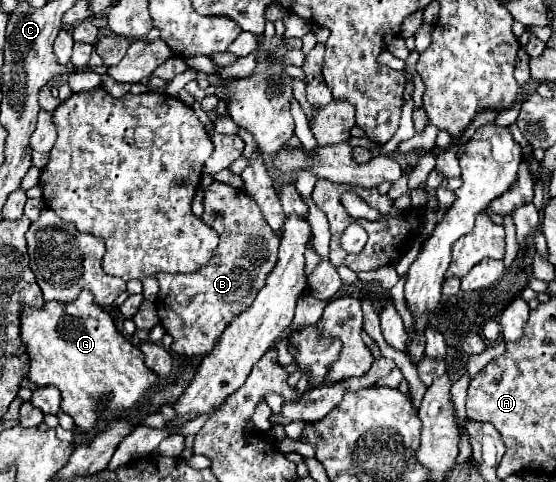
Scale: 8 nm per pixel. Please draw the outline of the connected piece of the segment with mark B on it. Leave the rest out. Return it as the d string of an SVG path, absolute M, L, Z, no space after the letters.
M214 182L206 188L202 220L208 226L212 226L220 236L220 244L212 260L208 262L208 266L204 266L202 270L194 274L160 274L158 276L160 294L156 300L156 308L158 308L160 324L174 338L172 350L188 358L204 358L204 354L212 352L220 334L224 332L224 326L228 326L228 322L232 322L236 314L242 314L244 310L248 310L248 306L252 306L252 298L256 298L256 294L260 292L260 286L264 286L264 278L276 266L276 254L278 254L278 244L280 244L280 238L264 222L256 202L250 196L246 196L242 190L222 184L222 182Z

